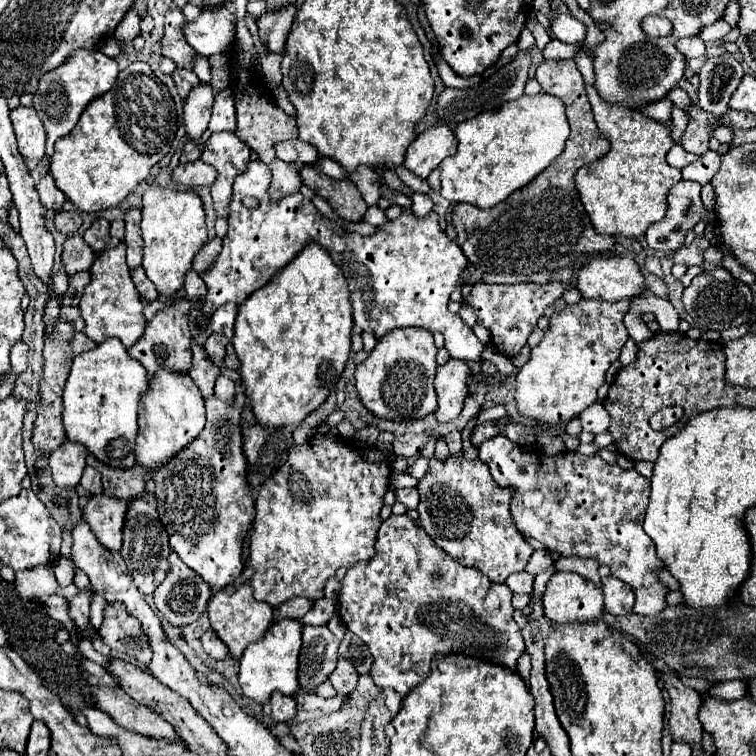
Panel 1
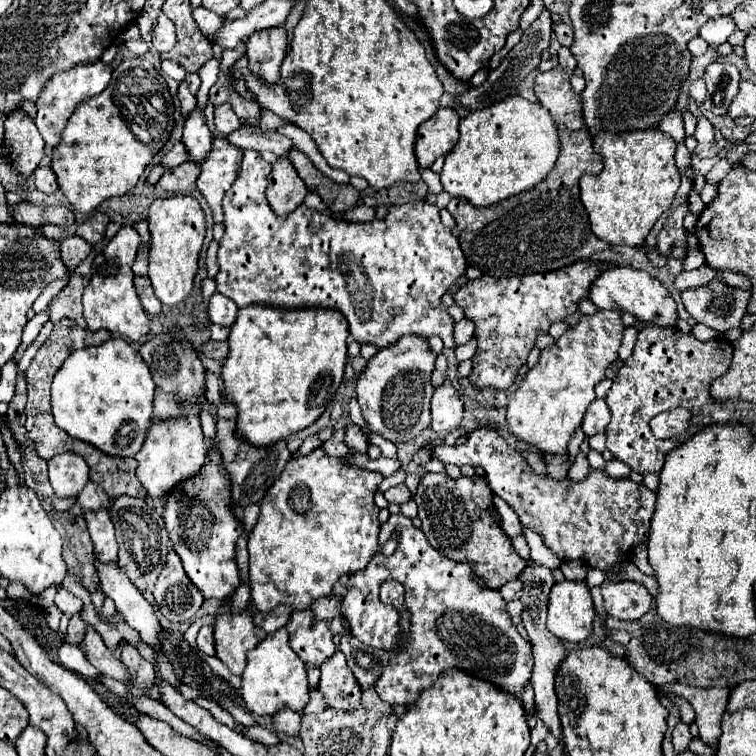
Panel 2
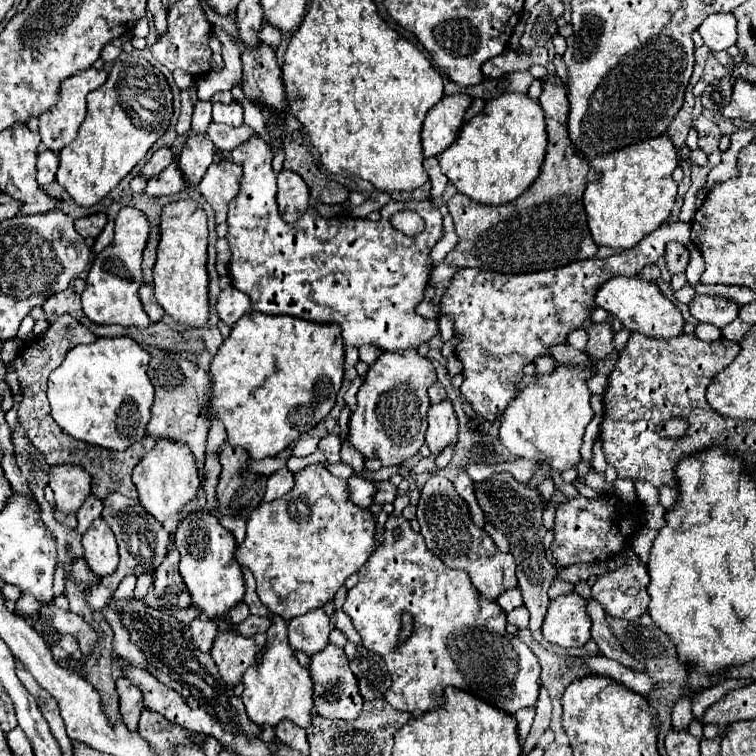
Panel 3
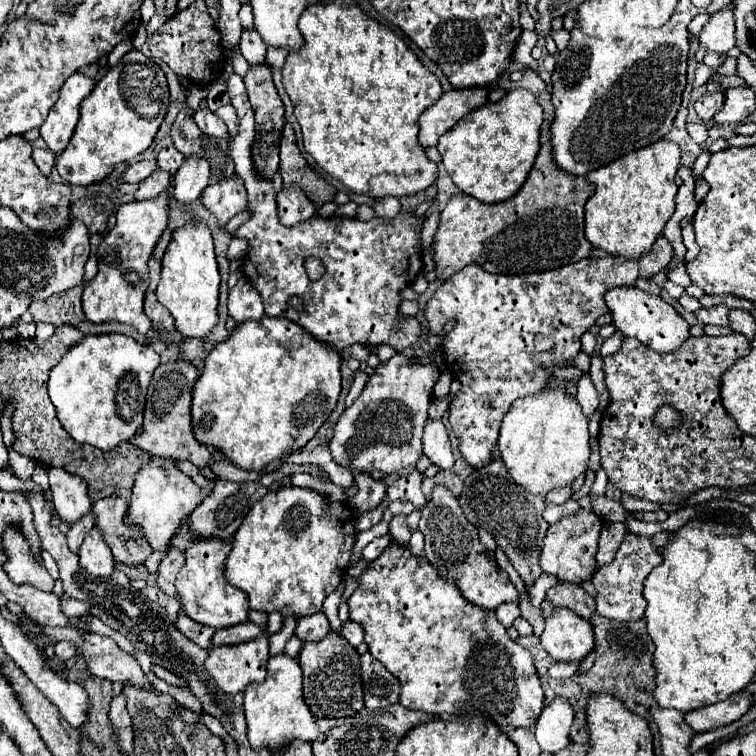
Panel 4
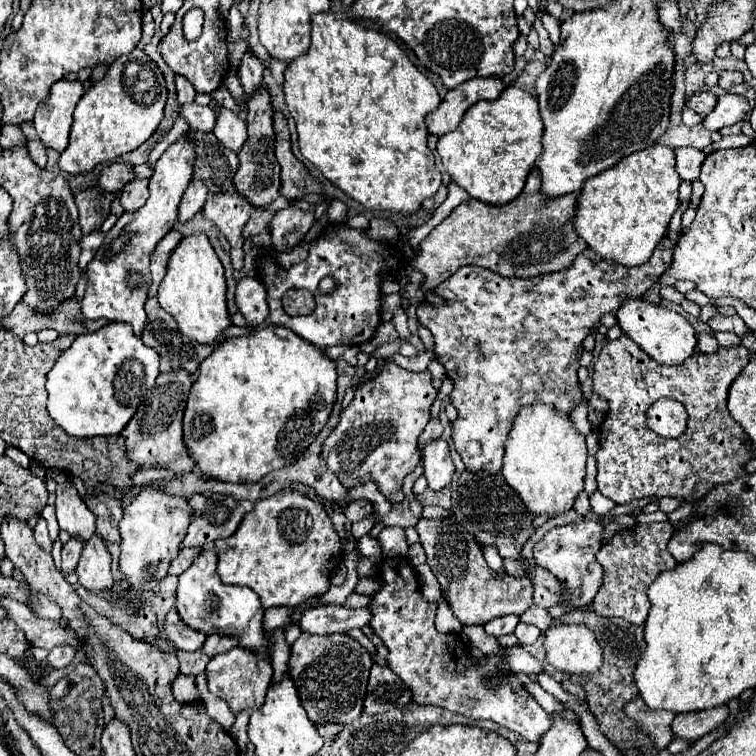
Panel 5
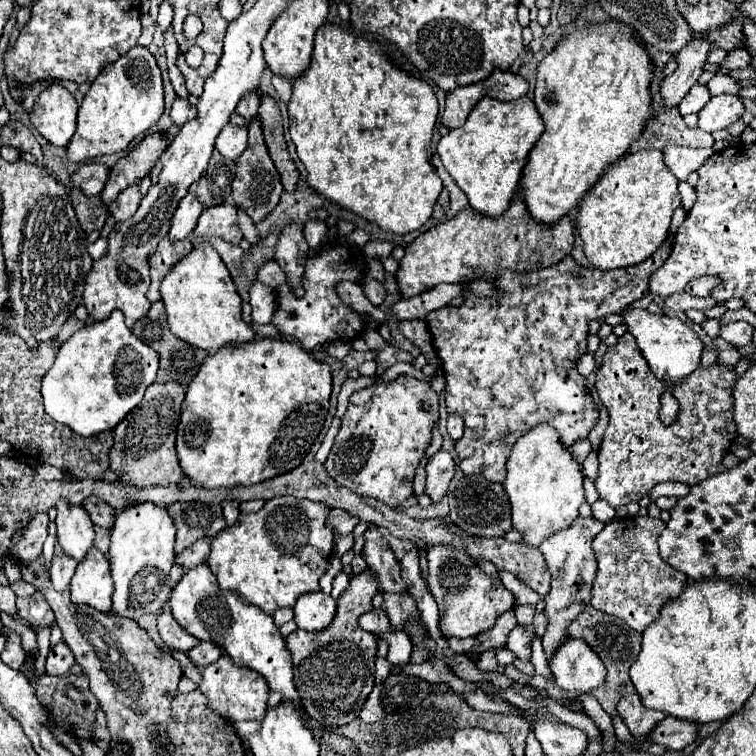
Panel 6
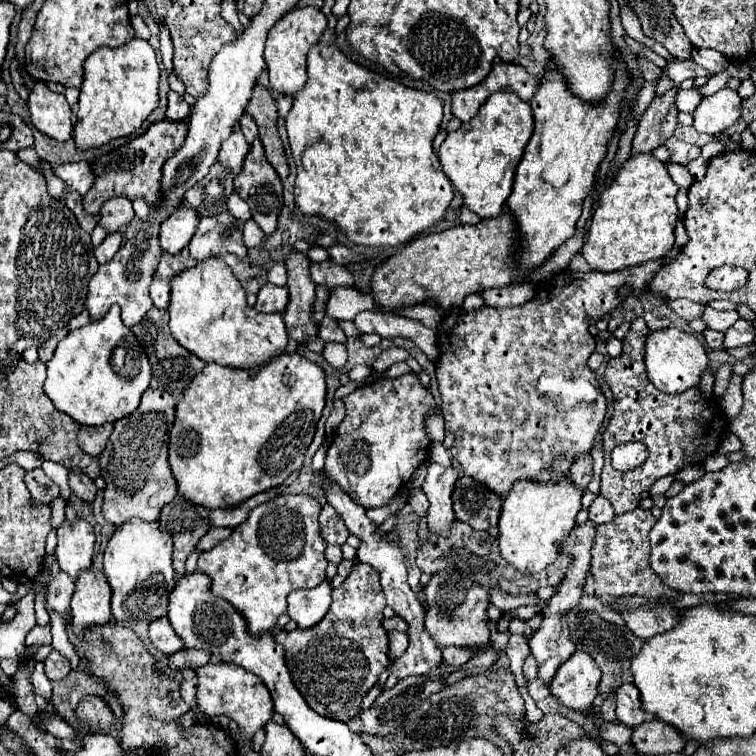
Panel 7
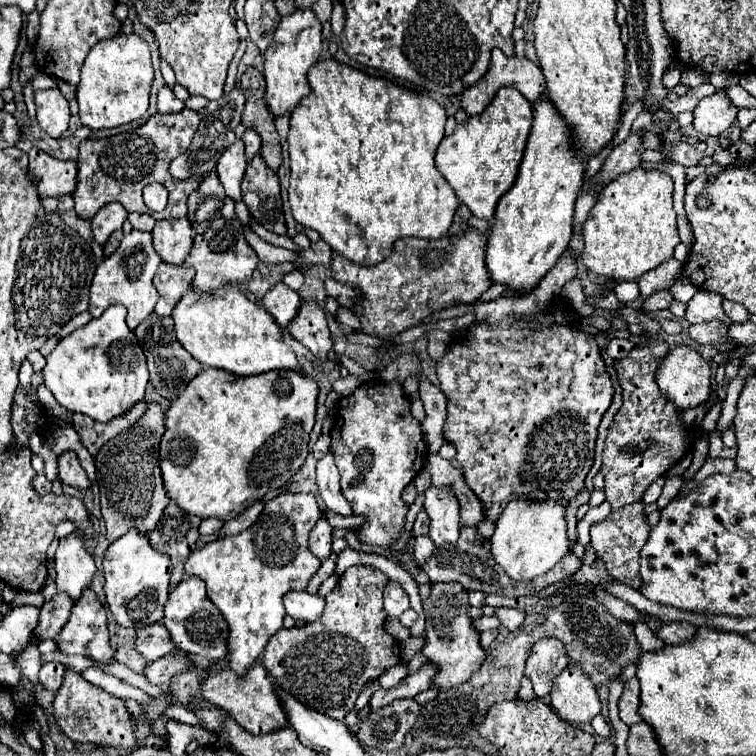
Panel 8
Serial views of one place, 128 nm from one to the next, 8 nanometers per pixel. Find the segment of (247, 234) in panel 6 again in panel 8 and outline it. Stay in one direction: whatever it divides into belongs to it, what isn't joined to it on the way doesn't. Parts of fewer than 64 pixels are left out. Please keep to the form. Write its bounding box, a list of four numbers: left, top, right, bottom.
[218,140,246,202]

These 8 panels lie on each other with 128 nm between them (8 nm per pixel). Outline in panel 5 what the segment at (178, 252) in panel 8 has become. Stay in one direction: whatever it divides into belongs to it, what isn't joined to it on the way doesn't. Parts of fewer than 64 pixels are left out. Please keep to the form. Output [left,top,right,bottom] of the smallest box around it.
[178,180,208,222]

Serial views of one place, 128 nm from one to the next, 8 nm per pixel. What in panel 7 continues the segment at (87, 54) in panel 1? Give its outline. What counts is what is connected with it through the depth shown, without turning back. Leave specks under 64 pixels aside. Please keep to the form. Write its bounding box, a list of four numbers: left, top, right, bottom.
[28,82,72,140]

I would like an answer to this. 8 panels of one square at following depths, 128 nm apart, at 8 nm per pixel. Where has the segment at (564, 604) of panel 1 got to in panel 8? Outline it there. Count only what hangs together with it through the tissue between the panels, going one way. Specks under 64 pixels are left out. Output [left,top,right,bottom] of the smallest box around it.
[552,664,600,726]

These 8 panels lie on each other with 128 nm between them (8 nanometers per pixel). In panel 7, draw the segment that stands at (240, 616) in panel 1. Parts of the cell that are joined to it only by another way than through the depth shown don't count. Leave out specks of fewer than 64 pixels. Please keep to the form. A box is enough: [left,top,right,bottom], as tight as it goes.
[196,662,274,748]

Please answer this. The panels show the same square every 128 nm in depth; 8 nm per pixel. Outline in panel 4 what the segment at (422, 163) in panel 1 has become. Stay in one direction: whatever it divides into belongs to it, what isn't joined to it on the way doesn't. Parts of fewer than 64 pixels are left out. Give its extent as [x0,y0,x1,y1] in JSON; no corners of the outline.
[420,88,488,148]

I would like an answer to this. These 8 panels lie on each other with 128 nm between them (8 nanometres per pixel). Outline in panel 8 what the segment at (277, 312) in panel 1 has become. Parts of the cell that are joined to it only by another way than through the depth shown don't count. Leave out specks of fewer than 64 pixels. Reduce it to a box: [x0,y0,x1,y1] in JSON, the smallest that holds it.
[160,368,318,522]

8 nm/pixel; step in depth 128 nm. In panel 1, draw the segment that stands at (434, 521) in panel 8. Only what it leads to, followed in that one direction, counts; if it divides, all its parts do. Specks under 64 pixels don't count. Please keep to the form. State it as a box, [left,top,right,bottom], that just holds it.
[434,358,468,424]

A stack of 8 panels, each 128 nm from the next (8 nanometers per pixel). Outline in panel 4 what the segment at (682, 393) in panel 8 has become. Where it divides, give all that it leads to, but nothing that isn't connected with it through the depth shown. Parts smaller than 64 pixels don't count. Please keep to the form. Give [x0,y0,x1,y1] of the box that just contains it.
[606,288,690,430]

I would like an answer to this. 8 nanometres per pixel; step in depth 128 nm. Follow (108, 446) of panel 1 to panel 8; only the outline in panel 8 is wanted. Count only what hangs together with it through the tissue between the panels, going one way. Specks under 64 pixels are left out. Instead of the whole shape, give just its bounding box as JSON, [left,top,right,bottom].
[42,306,148,422]

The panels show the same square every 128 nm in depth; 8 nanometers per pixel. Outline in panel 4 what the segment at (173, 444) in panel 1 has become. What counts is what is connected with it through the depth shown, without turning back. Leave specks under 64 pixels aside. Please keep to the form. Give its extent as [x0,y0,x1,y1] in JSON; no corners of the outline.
[126,458,208,552]

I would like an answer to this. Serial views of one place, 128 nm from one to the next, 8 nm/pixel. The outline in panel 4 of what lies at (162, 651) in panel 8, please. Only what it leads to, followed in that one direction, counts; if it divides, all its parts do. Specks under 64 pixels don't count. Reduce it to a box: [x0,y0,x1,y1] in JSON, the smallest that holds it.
[174,612,216,650]

